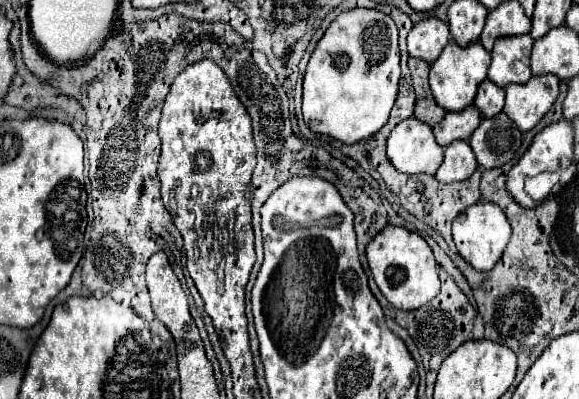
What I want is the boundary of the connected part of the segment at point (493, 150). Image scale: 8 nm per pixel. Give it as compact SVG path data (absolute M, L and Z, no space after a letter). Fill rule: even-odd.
M501 112L495 118L483 118L469 138L477 164L483 168L499 168L509 162L521 146L521 132L511 118Z

